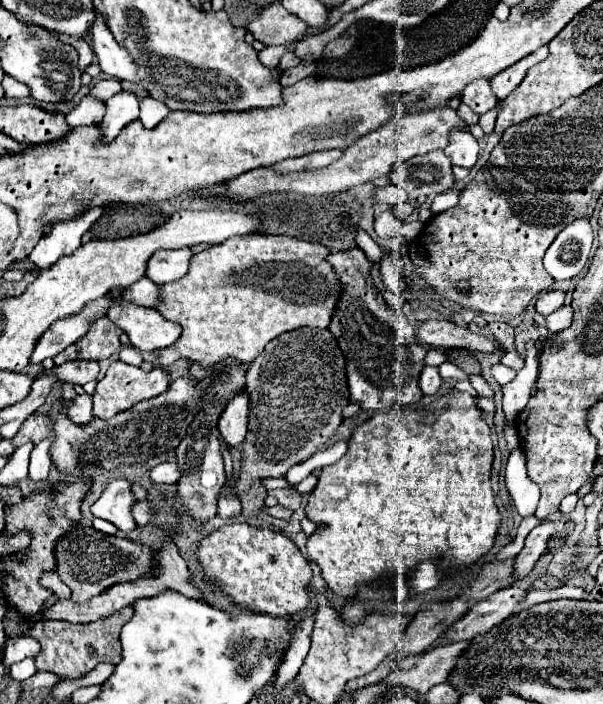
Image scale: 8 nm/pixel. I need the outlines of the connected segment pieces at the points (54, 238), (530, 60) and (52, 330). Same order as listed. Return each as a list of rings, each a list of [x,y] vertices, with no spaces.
[[[95,207],[73,221],[61,221],[51,227],[51,231],[35,245],[29,259],[37,267],[51,267],[55,259],[73,254],[82,245],[81,238],[91,227],[91,223],[101,217],[103,207]]]
[[[543,45],[543,47],[539,47],[539,51],[533,51],[531,55],[523,57],[519,63],[515,63],[515,65],[503,69],[501,73],[497,73],[497,75],[491,79],[491,91],[493,91],[493,95],[495,95],[497,99],[505,99],[505,97],[523,81],[527,69],[533,67],[533,65],[537,65],[539,61],[543,61],[547,55],[549,55],[549,51],[547,51],[547,47]]]
[[[97,299],[91,301],[83,307],[81,313],[67,317],[67,319],[59,319],[53,323],[53,327],[49,327],[49,331],[45,331],[41,335],[41,339],[35,345],[35,351],[31,355],[31,363],[41,363],[47,357],[53,357],[55,353],[63,351],[65,347],[69,347],[71,343],[75,343],[77,339],[81,339],[87,333],[89,323],[95,317],[105,315],[105,309],[109,305],[109,299]]]

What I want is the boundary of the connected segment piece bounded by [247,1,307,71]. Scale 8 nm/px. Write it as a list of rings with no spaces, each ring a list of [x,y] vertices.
[[[279,1],[263,7],[247,23],[247,31],[251,31],[255,39],[265,45],[287,45],[289,47],[289,51],[283,55],[279,63],[283,71],[299,65],[299,59],[293,55],[293,49],[295,49],[295,43],[301,41],[307,33],[305,23],[299,17],[287,13]]]

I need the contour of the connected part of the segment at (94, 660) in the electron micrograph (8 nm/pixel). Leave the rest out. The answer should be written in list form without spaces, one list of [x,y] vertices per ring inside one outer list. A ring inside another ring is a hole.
[[[124,607],[110,617],[99,619],[87,625],[75,625],[67,621],[35,621],[29,629],[29,635],[41,643],[41,651],[35,657],[37,671],[55,673],[61,681],[79,679],[87,675],[97,663],[113,663],[121,661],[121,645],[119,631],[131,619],[133,607]]]

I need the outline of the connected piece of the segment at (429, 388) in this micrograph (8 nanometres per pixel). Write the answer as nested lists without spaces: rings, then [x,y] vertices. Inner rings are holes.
[[[425,365],[421,375],[419,375],[419,387],[421,387],[423,395],[435,395],[439,391],[441,383],[443,383],[443,379],[441,379],[437,367],[427,367]]]

